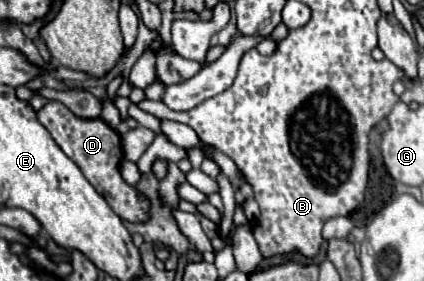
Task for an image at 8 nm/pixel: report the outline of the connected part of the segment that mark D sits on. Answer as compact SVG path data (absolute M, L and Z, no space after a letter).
M49 101L39 113L39 123L51 133L53 141L59 145L59 149L77 163L85 179L95 187L95 191L109 201L109 207L121 215L127 221L145 221L147 215L147 201L131 187L127 185L119 175L119 161L123 159L119 135L103 121L103 119L79 119L75 117L63 103Z

